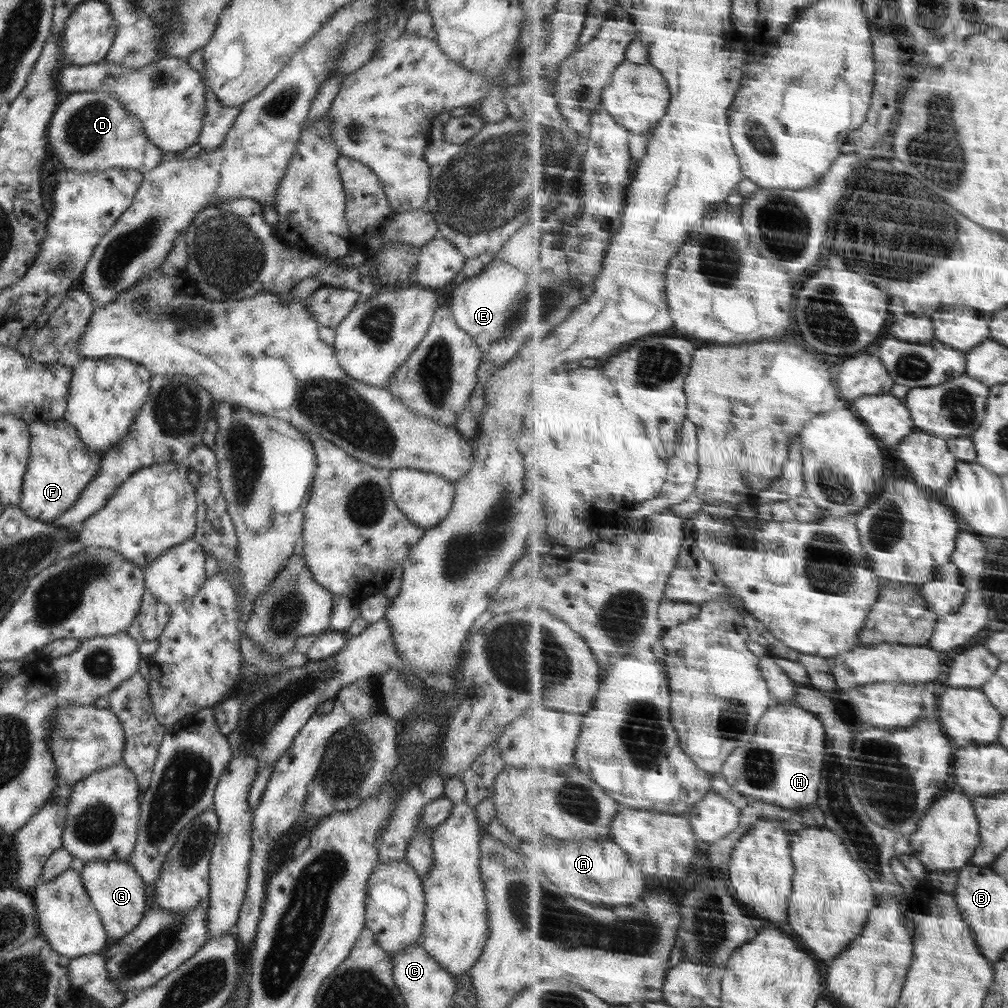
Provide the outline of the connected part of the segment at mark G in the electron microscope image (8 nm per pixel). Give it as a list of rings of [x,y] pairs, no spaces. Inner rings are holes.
[[[93,860],[86,862],[82,872],[79,873],[85,891],[98,911],[110,940],[122,939],[123,936],[130,934],[139,925],[145,913],[149,911],[146,904],[146,886],[130,862]]]

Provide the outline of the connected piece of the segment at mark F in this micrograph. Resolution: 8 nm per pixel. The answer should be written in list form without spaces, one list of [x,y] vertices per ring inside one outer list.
[[[63,419],[38,420],[29,424],[28,433],[30,456],[23,476],[20,509],[32,519],[52,523],[76,504],[82,490],[95,477],[102,454],[88,450],[87,469],[77,471],[70,463],[70,450],[86,450],[87,445],[81,441],[72,424]]]

